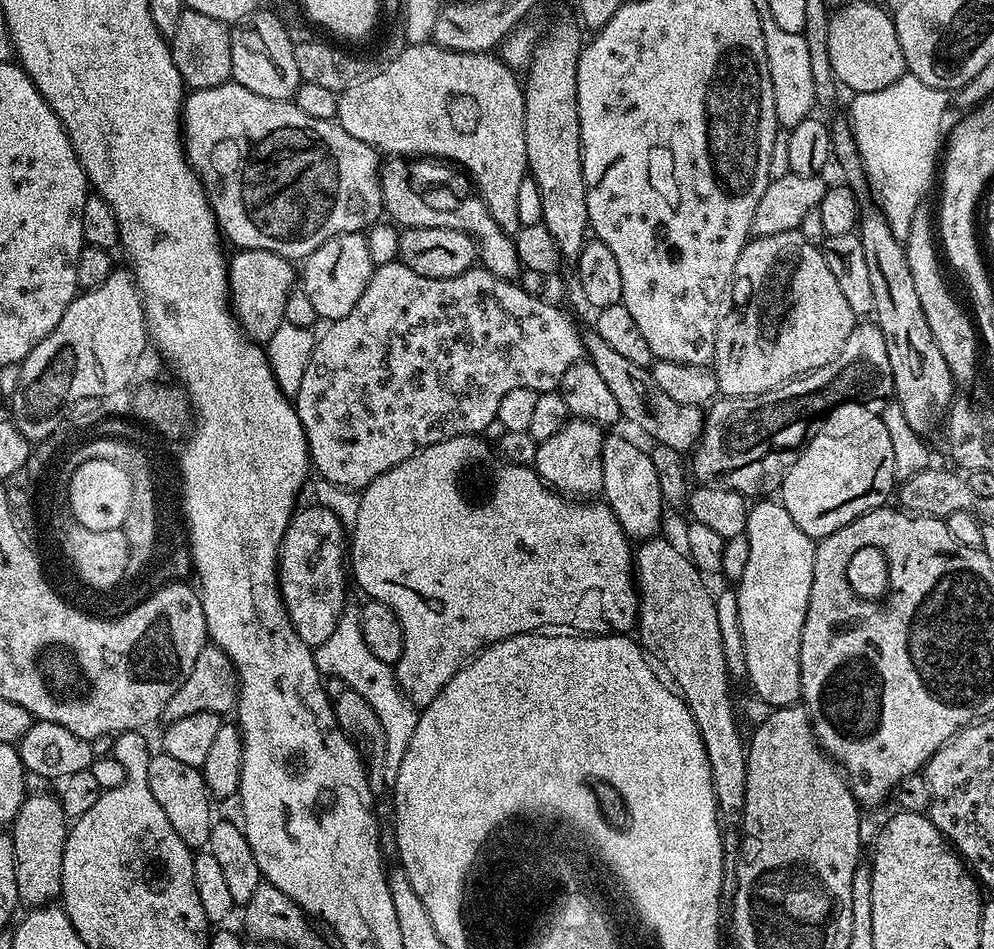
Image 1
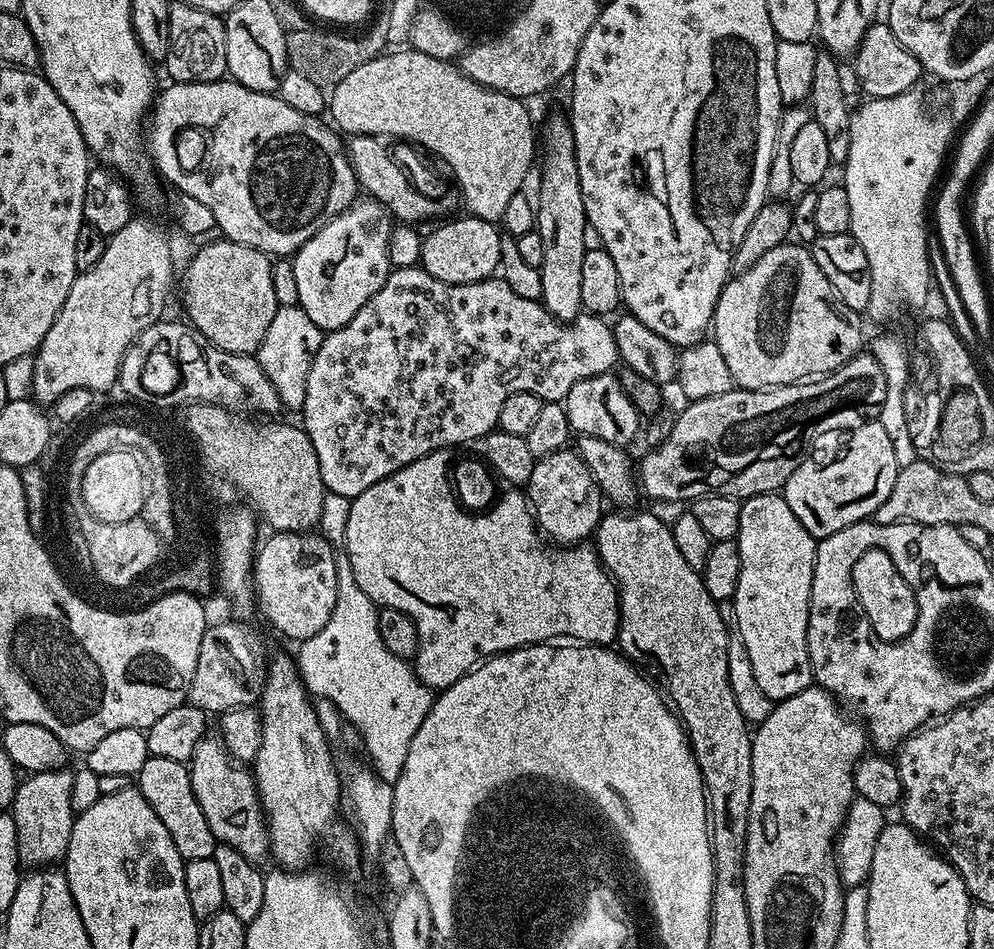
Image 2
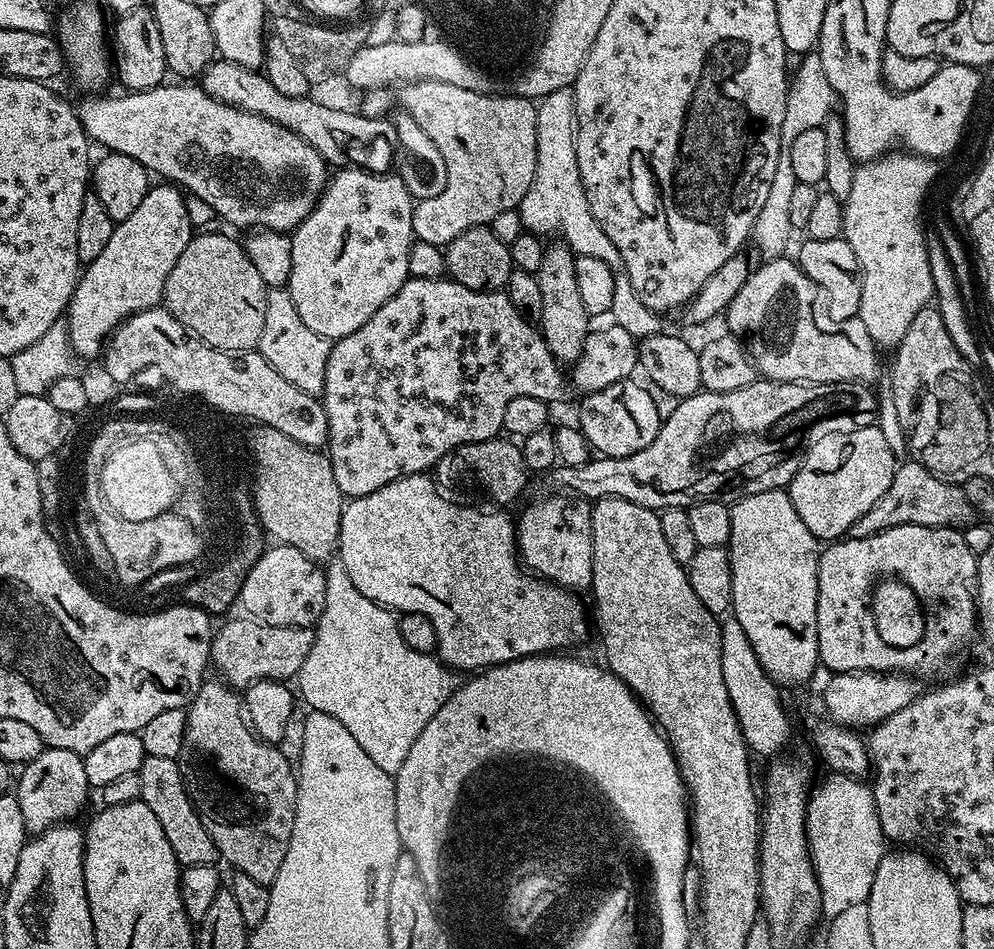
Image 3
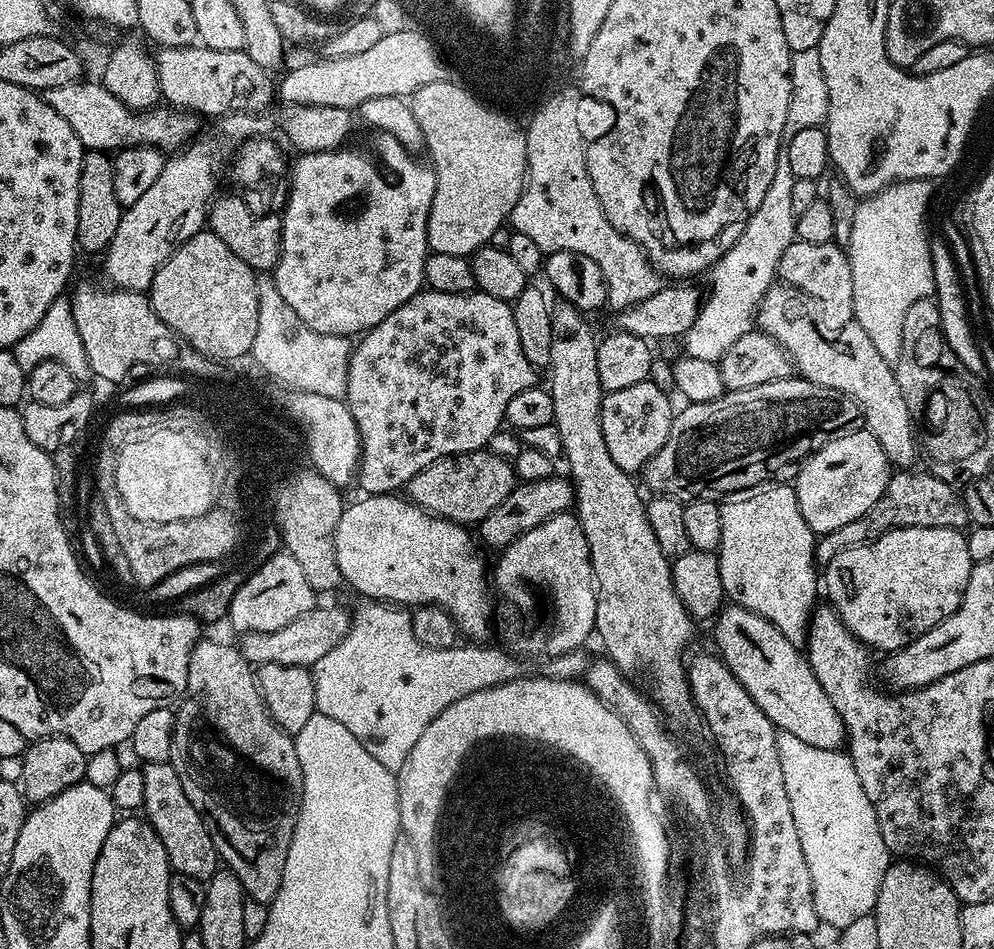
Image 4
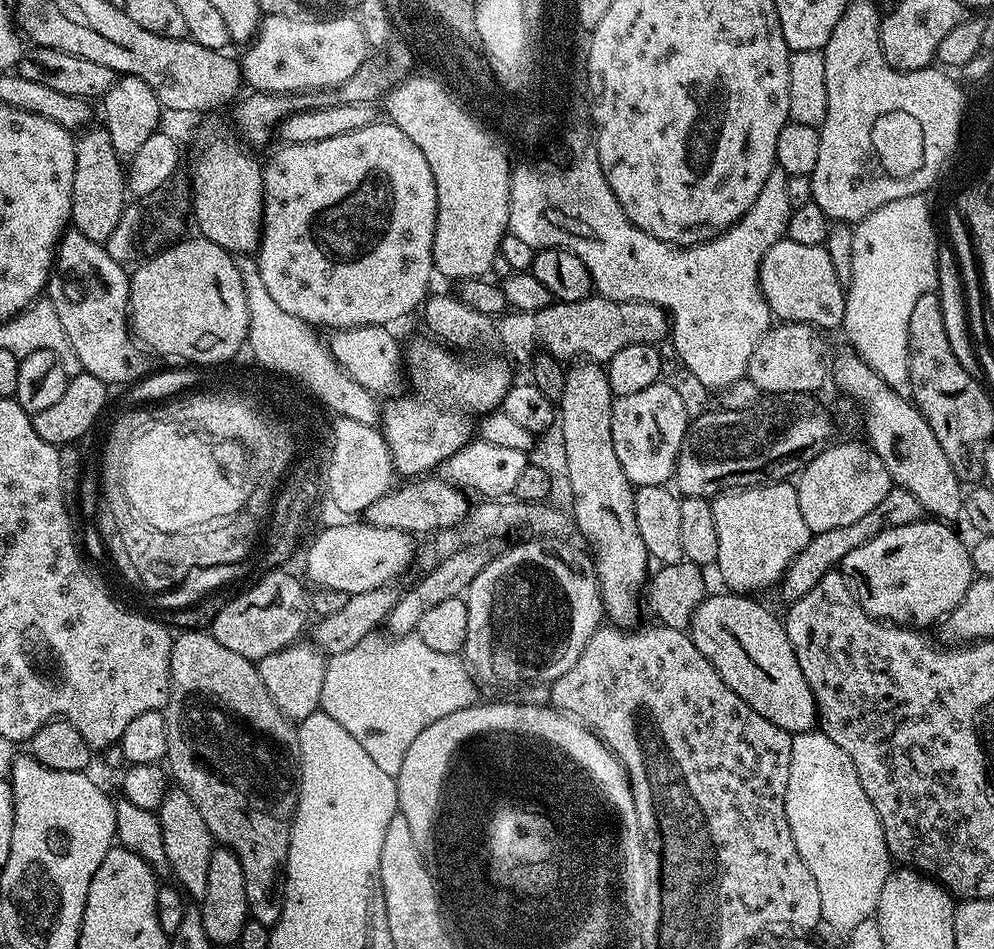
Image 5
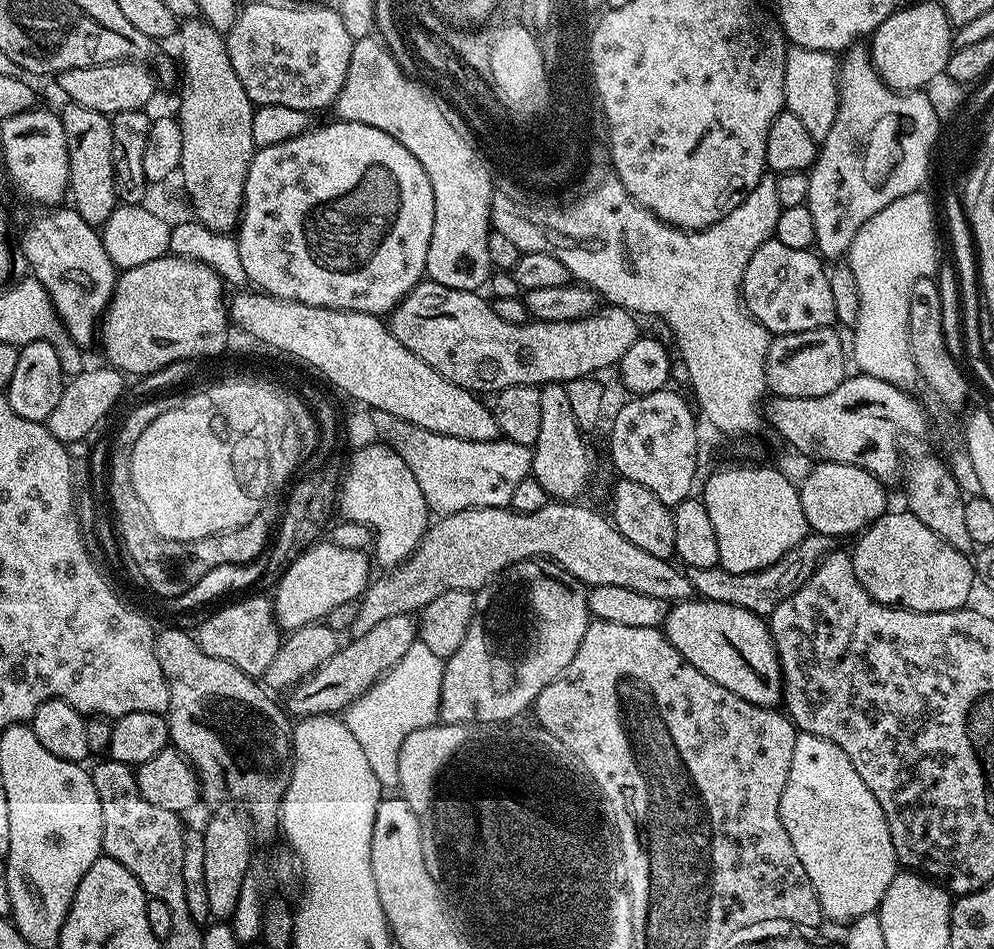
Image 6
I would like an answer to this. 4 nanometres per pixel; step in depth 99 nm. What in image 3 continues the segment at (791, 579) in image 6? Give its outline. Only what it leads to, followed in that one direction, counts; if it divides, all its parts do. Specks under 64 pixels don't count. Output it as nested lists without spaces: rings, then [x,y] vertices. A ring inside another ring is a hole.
[[[904,462],[897,467],[894,482],[854,526],[850,526],[847,535],[851,538],[866,538],[894,526],[930,526],[931,528],[963,529],[977,519],[977,512],[966,499],[963,487],[959,483],[944,480],[934,475],[926,466],[915,462]]]

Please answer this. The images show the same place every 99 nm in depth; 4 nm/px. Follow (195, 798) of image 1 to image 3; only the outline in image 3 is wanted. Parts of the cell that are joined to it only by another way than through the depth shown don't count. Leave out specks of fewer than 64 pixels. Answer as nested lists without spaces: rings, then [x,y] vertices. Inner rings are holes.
[[[145,756],[140,764],[140,799],[150,806],[150,811],[157,816],[166,838],[170,842],[170,850],[174,850],[174,858],[184,868],[216,864],[218,853],[213,839],[202,824],[198,810],[192,805],[187,794],[180,766],[176,760],[170,758],[154,758]]]

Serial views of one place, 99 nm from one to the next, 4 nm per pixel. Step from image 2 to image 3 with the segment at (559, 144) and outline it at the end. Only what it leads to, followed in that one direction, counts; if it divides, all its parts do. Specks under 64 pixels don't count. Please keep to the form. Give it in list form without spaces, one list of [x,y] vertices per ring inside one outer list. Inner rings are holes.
[[[563,242],[549,243],[544,250],[542,266],[535,272],[538,290],[542,290],[542,310],[538,313],[538,327],[544,334],[544,341],[561,365],[575,365],[582,354],[582,346],[590,331],[590,317],[578,291],[578,278],[574,275],[576,256],[573,249]]]

